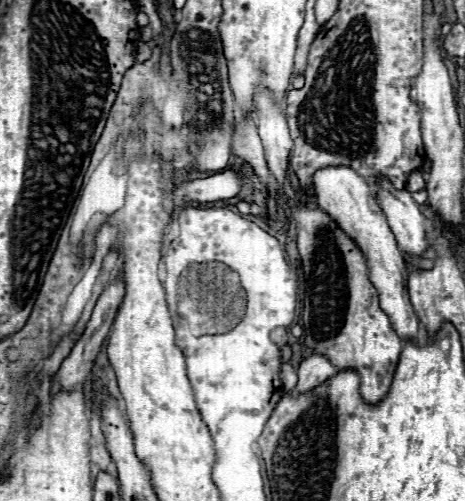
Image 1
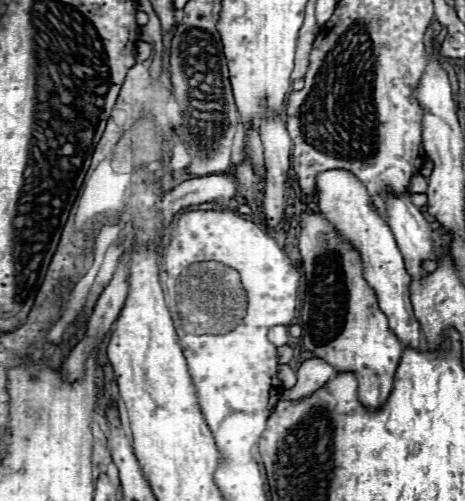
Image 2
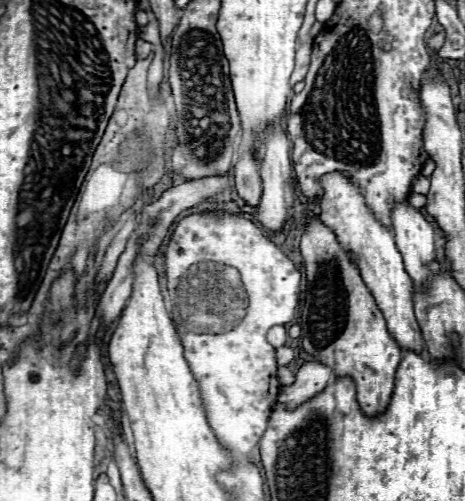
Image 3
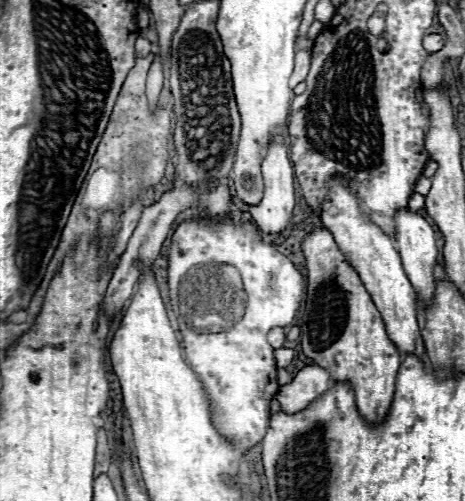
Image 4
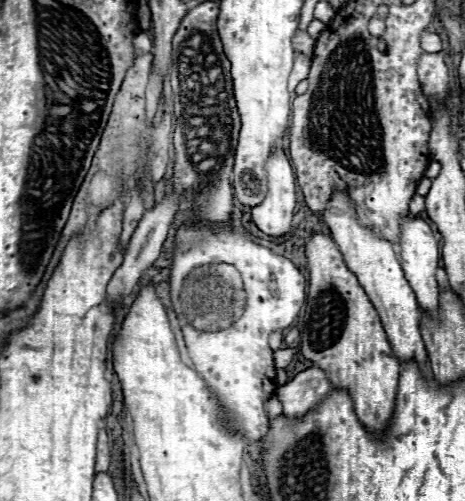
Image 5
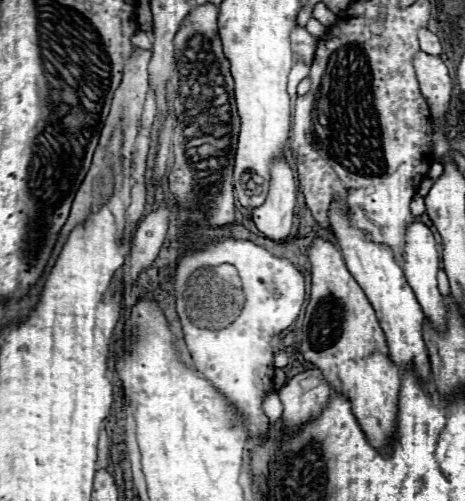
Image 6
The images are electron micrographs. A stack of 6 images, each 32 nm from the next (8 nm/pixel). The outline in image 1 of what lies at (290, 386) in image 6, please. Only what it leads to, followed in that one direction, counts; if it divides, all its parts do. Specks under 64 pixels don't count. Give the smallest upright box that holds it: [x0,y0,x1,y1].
[292,354,338,394]

